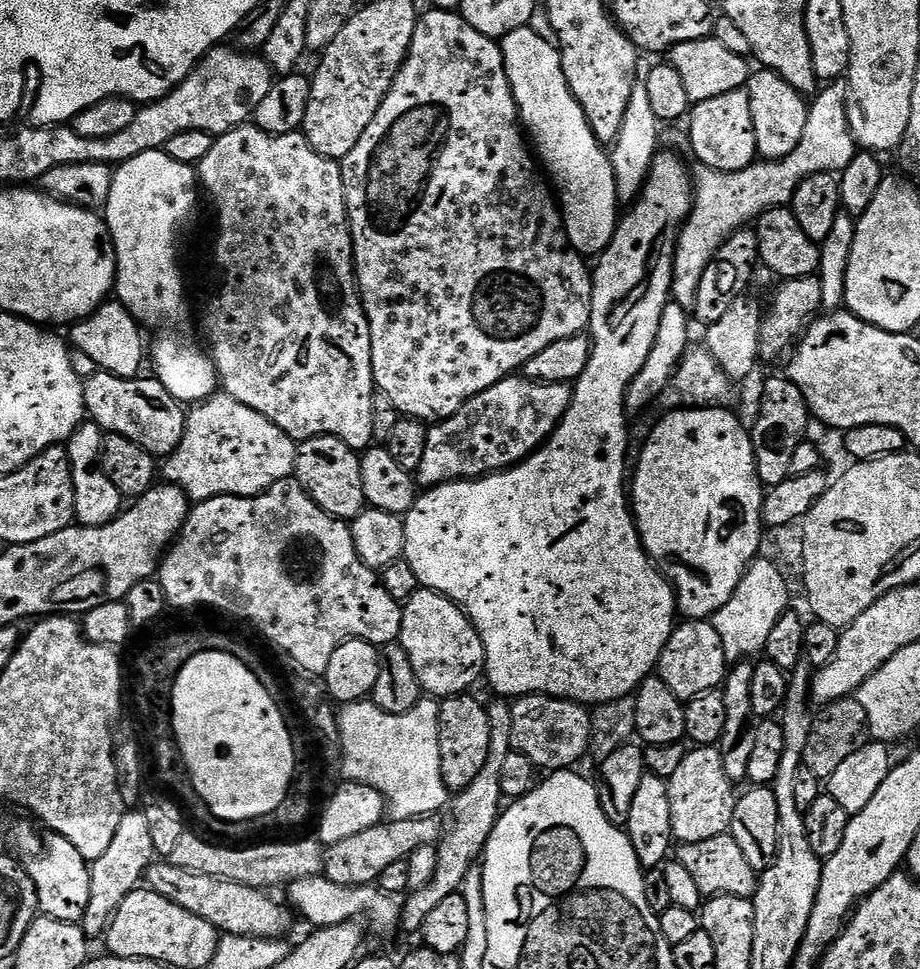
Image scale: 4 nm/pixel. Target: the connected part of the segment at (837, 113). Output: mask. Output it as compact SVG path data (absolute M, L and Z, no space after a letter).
M832 82L817 91L808 110L806 130L802 130L802 142L798 142L798 146L794 146L794 150L786 158L751 164L746 166L746 170L734 170L733 172L714 170L699 162L693 163L690 168L692 173L692 209L688 219L680 225L680 234L676 238L674 266L672 267L670 296L674 303L686 310L695 309L698 282L702 282L702 273L706 270L706 266L710 266L716 251L735 232L751 225L756 217L761 216L766 210L791 205L798 186L806 178L823 172L843 173L844 168L850 166L850 162L856 157L857 151L858 145L852 136L848 121L848 85L844 82Z

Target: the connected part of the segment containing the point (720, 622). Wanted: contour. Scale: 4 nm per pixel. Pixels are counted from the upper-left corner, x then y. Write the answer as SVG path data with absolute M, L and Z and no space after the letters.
M757 558L749 564L730 602L726 602L726 606L722 606L722 610L718 610L710 620L718 630L718 638L722 638L729 662L752 658L755 652L763 653L766 638L770 638L770 630L774 630L774 622L778 622L783 612L789 611L789 599L786 582L770 561Z

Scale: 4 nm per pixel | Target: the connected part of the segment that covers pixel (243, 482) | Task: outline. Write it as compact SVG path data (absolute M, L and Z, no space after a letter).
M213 394L195 405L184 421L182 442L162 464L162 476L167 483L174 484L187 494L189 501L199 502L215 496L259 496L274 482L287 480L296 470L297 441L292 440L270 418L242 406L226 394Z

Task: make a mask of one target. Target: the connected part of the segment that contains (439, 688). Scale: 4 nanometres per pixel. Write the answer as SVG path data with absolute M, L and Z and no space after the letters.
M421 587L402 605L402 626L398 641L410 657L421 689L429 697L447 698L472 690L485 675L484 643L464 610L441 592Z

